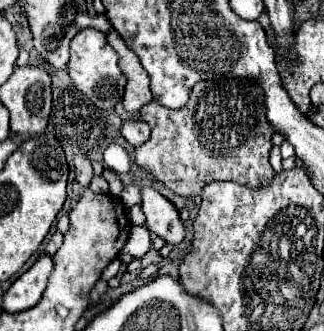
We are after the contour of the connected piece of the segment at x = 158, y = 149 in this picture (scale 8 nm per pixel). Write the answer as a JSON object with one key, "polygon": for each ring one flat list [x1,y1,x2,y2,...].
{"polygon":[[220,80,198,82,188,104,180,110,170,110,152,100,140,108,140,118,150,124,152,136,148,142,134,148,134,162,156,182,164,184,178,196,198,196,202,188,214,180,232,180,250,188,264,184,274,176,274,170,268,162,272,148,270,136,274,134,274,130,266,120,262,98,264,96,260,94,258,84,250,80]]}

